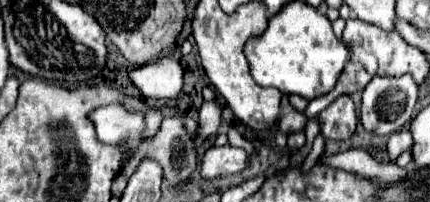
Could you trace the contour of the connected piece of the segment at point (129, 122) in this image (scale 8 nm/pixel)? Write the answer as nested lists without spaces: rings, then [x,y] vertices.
[[[108,105],[92,111],[92,119],[102,143],[120,143],[128,139],[132,153],[140,145],[140,131],[144,129],[144,119],[140,119],[140,115],[132,115],[120,105]]]

